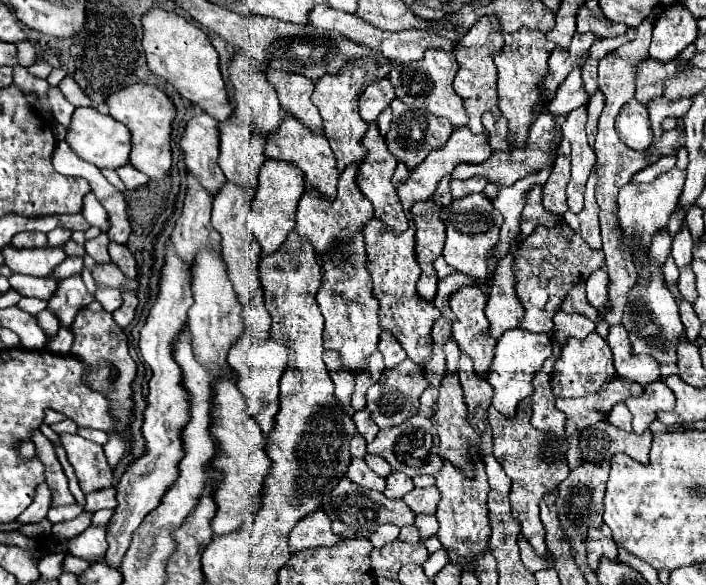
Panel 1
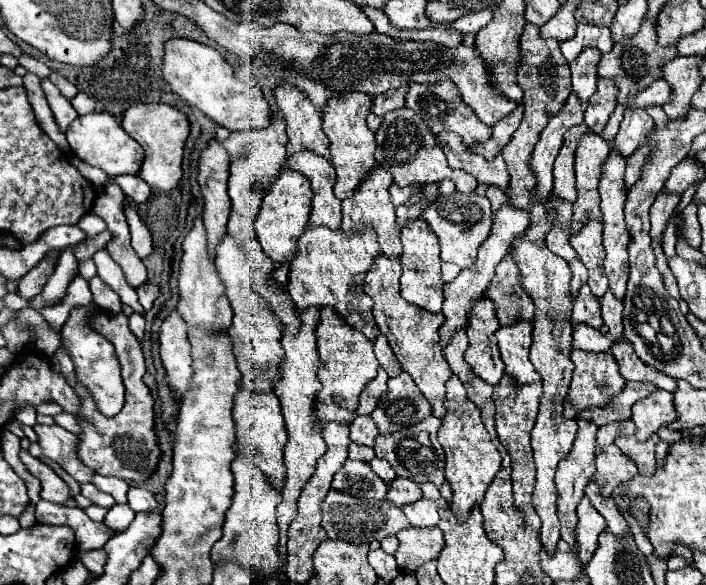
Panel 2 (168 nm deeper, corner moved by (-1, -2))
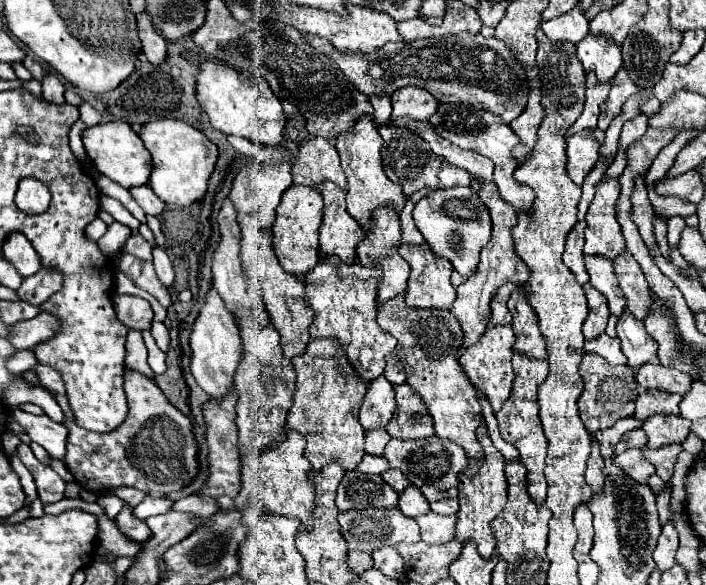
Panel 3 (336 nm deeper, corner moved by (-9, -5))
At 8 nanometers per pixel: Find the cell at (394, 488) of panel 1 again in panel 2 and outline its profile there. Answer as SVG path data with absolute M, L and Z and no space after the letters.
M397 477L395 481L391 481L389 485L389 493L387 499L391 503L395 503L397 507L403 507L407 503L415 503L421 499L421 487L417 483L413 483L411 479L401 479Z

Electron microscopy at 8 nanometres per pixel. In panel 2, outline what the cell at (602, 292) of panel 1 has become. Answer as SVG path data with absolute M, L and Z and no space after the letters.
M611 291L605 293L605 297L601 299L601 313L603 313L603 321L607 325L607 333L613 341L625 341L623 337L623 303L617 301Z

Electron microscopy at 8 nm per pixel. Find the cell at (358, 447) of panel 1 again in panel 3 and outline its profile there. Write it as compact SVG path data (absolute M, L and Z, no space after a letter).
M365 454L363 460L359 462L357 470L365 472L365 474L383 474L385 470L389 470L389 464L387 464L385 456L371 456L371 454Z

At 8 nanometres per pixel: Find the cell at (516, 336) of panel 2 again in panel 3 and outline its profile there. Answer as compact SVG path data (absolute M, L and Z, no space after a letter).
M517 288L515 294L511 294L509 312L513 314L511 326L515 332L513 352L527 358L545 358L547 352L543 350L543 336L539 334L539 324L535 322L533 310L523 298L523 288Z

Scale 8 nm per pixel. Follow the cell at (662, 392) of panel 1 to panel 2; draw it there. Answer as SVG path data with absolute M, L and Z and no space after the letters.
M657 389L647 399L641 399L633 405L633 423L637 425L635 437L639 441L647 441L651 435L659 431L659 427L669 425L677 419L673 407L673 395Z

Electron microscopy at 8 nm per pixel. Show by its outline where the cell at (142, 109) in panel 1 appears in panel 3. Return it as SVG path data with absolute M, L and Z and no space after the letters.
M173 118L149 120L141 126L139 136L153 156L153 172L149 180L153 192L163 202L177 206L189 206L191 202L201 200L207 190L207 178L217 162L217 146L209 142L197 128Z

